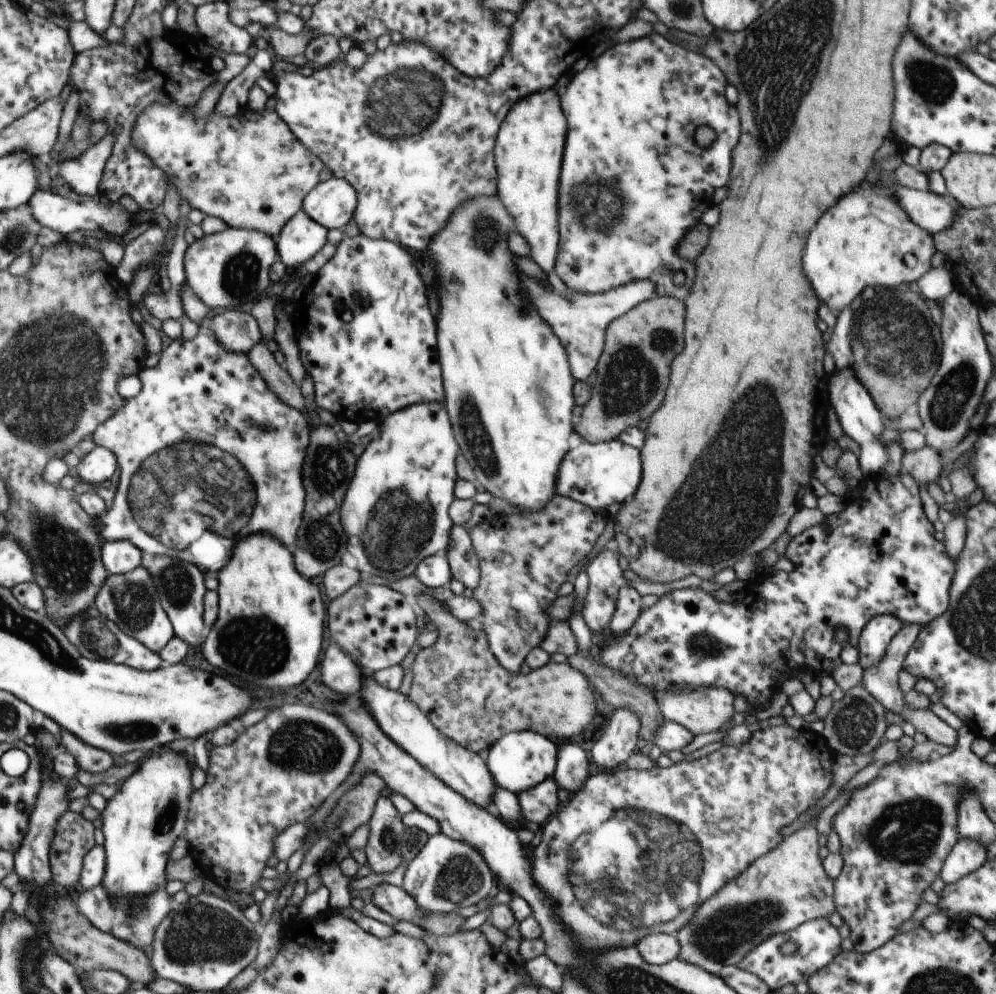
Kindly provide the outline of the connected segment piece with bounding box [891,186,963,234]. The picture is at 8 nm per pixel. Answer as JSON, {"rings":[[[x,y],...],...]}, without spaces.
{"rings":[[[899,186],[896,191],[891,190],[892,197],[896,195],[900,206],[909,214],[909,219],[918,227],[930,232],[930,234],[946,231],[955,221],[963,206],[948,194],[936,194],[932,191],[919,191]]]}

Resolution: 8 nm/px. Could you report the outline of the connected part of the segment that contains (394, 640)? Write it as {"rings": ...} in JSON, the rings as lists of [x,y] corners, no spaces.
{"rings":[[[358,583],[328,606],[326,617],[330,640],[337,643],[368,675],[399,665],[419,636],[416,614],[405,598],[389,586]]]}

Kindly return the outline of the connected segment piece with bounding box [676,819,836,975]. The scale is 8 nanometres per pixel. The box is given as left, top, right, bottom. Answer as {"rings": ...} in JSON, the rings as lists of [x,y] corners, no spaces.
{"rings":[[[812,819],[699,904],[692,918],[676,932],[678,957],[718,975],[724,966],[738,966],[748,952],[771,936],[812,919],[828,919],[836,911],[834,887],[818,855],[818,837],[816,819]]]}

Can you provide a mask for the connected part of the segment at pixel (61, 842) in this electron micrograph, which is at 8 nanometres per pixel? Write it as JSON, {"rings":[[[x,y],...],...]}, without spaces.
{"rings":[[[66,811],[58,819],[49,848],[51,880],[76,891],[83,872],[83,859],[96,844],[92,821],[84,819],[80,812]]]}

